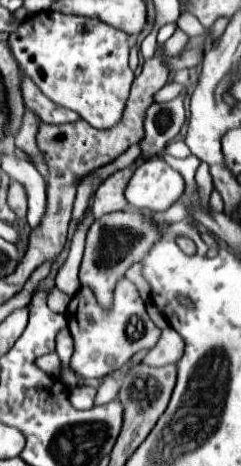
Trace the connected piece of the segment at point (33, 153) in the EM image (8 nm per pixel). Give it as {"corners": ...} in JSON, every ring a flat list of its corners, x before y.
{"corners":[[26,109,24,111,24,121,22,121,22,127,20,131,16,133,16,147,22,149,30,159,32,163,38,167,38,171,44,175,44,179,48,181,48,165,46,165,46,159,44,155,40,153,40,149,36,147,36,133,38,133,38,127,40,127,40,117]]}

